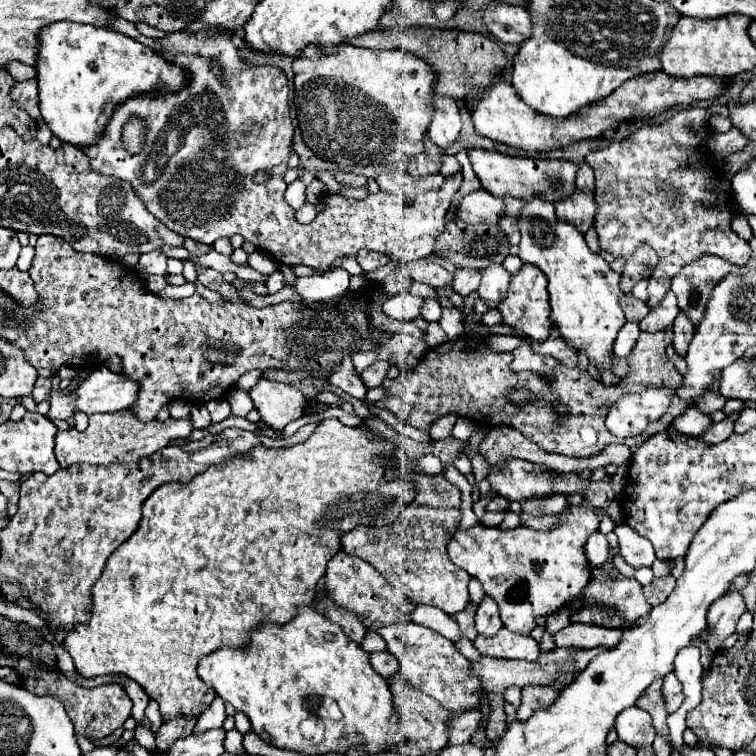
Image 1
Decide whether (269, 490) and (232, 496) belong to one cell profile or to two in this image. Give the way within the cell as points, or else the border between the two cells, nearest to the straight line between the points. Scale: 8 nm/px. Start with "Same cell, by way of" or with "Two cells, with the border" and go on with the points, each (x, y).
Same cell, by way of (249, 497)

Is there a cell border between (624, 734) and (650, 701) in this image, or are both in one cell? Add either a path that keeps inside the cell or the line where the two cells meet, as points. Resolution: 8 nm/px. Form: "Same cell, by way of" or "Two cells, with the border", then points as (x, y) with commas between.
Two cells, with the border (636, 705), (651, 715), (652, 723), (655, 727), (656, 733)

